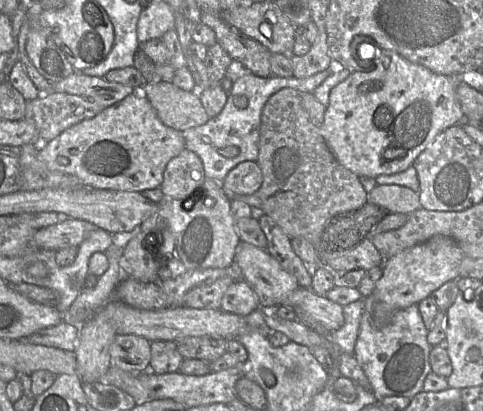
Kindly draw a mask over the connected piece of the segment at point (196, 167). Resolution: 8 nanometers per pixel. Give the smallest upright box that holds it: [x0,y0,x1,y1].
[159,148,205,200]

